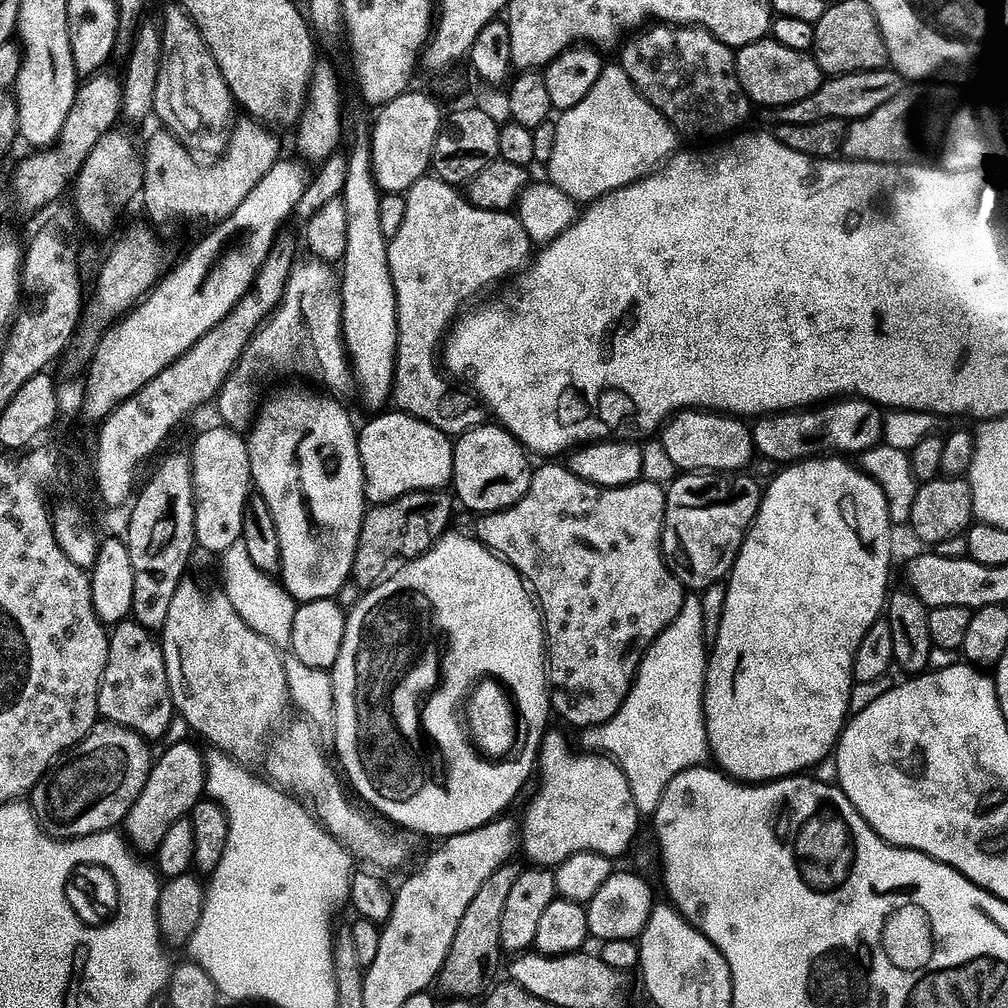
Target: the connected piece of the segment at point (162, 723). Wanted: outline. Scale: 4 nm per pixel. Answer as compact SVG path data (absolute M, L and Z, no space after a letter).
M129 618L111 629L108 661L98 694L100 715L109 724L120 724L149 742L160 740L177 715L167 681L161 641L151 631Z

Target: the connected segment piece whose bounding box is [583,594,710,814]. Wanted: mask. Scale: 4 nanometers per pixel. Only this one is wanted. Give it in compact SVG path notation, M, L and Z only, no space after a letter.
M692 594L685 599L682 614L678 614L672 625L644 653L636 681L616 717L609 724L583 733L585 749L612 757L624 771L641 814L655 814L673 778L701 767L709 759L708 721L704 718L704 686L709 663L710 652L704 647L702 638L702 602L699 595Z

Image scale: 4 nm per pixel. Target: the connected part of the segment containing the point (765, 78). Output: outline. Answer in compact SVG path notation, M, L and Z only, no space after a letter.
M771 38L739 49L736 52L736 69L741 80L750 82L750 92L757 105L766 103L768 99L772 99L776 106L793 104L817 92L822 83L820 67L809 53L795 52Z

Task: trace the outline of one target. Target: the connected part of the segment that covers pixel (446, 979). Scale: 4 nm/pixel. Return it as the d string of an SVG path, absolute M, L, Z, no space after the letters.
M516 862L503 864L498 871L490 874L490 878L486 878L486 882L482 882L482 890L478 890L474 902L470 902L466 914L462 914L462 922L456 931L452 949L444 960L443 968L438 972L438 984L449 992L447 994L449 997L473 998L472 996L479 997L485 991L484 963L495 952L501 951L500 935L502 914L506 910L506 898L510 898L510 889L514 886L514 882L518 882L521 871L521 865L516 865Z

